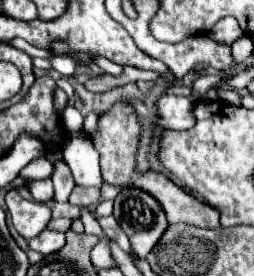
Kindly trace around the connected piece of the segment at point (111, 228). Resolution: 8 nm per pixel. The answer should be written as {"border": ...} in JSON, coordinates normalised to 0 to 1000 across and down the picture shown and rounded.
{"border":[[[433,779],[433,786],[402,786],[402,793],[386,793],[386,808],[394,808],[394,822],[402,822],[402,837],[425,851],[425,859],[441,859],[457,880],[465,880],[465,895],[488,909],[488,917],[520,917],[520,895],[512,895],[512,873],[504,873],[504,859],[496,859],[496,844],[480,837],[480,822],[472,822],[472,808],[449,793],[449,779]]]}

